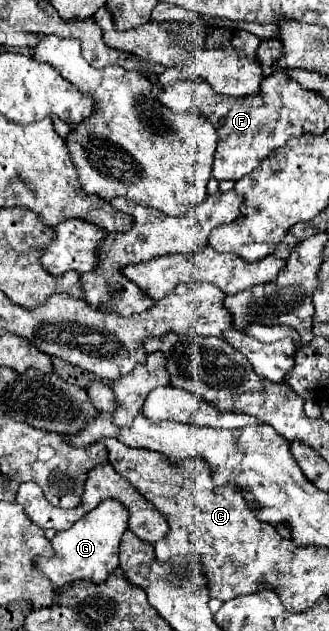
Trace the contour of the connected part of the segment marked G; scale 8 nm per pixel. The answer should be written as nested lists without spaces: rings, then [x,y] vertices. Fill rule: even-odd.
[[[119,500],[101,502],[71,528],[55,534],[51,546],[57,554],[53,558],[37,558],[37,568],[47,574],[55,590],[81,578],[91,582],[103,582],[119,566],[119,540],[127,530],[127,522],[129,512],[125,510],[125,506],[121,506]]]

